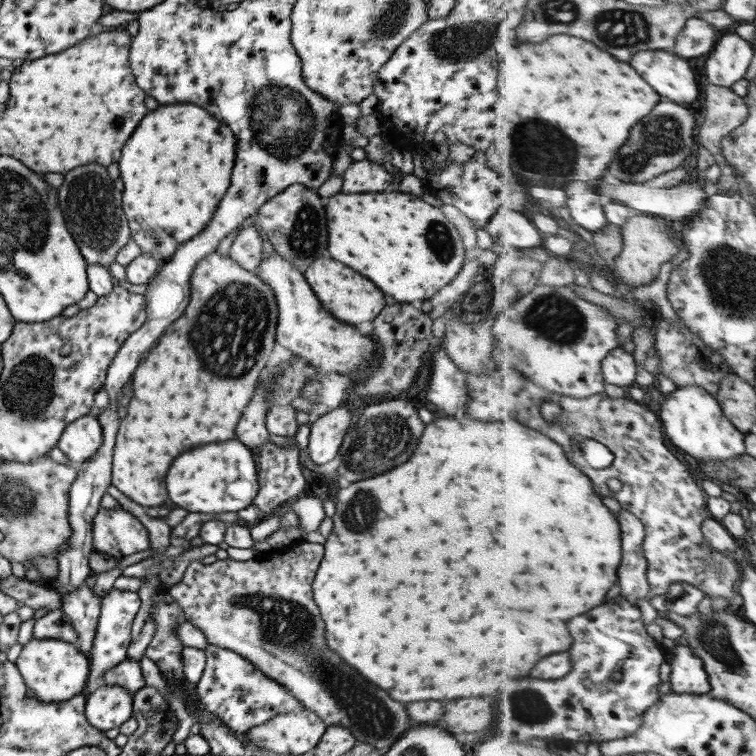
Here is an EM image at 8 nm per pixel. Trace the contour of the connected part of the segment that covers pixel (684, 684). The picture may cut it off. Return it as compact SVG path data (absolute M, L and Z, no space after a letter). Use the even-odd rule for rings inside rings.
M678 645L673 652L670 674L671 690L677 694L707 694L712 692L705 662L692 646Z

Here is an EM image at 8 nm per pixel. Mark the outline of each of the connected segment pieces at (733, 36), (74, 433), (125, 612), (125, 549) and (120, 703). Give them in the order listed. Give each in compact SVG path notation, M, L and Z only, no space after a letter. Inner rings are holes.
M729 31L718 39L716 48L710 53L710 57L705 63L705 72L707 81L711 84L719 86L729 87L733 84L737 84L739 80L744 80L751 62L753 62L753 56L755 56L755 47L753 44L749 44L748 40L745 40L737 32Z
M87 413L70 422L59 435L56 447L77 467L91 458L102 443L102 428L96 416Z
M113 587L100 598L100 614L95 628L95 638L93 638L92 649L89 649L89 656L86 656L89 661L89 676L86 678L86 684L101 677L105 671L113 669L115 665L126 659L126 650L130 644L130 628L139 606L140 599L136 593L127 593Z
M119 507L99 508L92 518L92 547L121 559L149 549L149 541L145 527L132 511Z
M102 685L86 695L84 715L89 726L105 732L131 717L132 693L119 685Z

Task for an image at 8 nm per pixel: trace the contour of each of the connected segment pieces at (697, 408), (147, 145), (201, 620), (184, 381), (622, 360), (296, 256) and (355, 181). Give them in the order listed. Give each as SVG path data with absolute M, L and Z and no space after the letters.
M700 386L678 387L669 393L662 405L661 420L673 444L695 459L727 460L744 455L745 433L725 414L716 396Z
M193 103L158 105L141 118L117 162L123 180L121 208L141 254L165 262L181 242L203 230L229 186L233 144L231 130Z
M302 540L289 545L284 552L245 561L227 557L205 565L192 560L184 570L181 580L168 587L166 592L183 611L185 621L203 633L207 645L236 652L265 677L284 686L302 704L303 709L314 712L326 726L341 726L349 730L353 739L374 746L382 755L393 742L401 738L401 734L413 728L413 722L405 714L403 704L391 700L371 682L367 684L365 678L361 678L353 668L345 666L345 662L325 646L325 630L317 606L312 600L311 588L321 556L322 544Z
M211 252L207 257L201 258L194 266L194 270L191 273L190 279L190 293L189 300L183 312L183 318L171 322L167 328L162 332L162 335L157 340L155 348L151 348L145 358L139 362L139 366L135 368L133 376L131 376L131 400L125 408L125 418L121 420L119 424L119 430L117 430L114 440L114 447L112 452L112 475L110 484L115 487L121 494L124 494L129 500L132 500L135 504L142 507L159 506L167 500L167 492L165 492L165 484L163 484L163 478L165 478L165 472L171 464L173 458L177 458L181 452L193 448L193 446L199 446L199 444L209 444L209 442L223 442L223 440L229 440L233 438L233 430L235 430L235 424L245 408L245 402L251 398L253 394L253 386L255 386L255 380L257 380L257 374L259 370L265 366L267 362L267 356L273 348L273 334L275 334L275 324L277 324L277 303L273 291L267 286L256 274L256 272L249 272L244 268L241 268L233 259L225 254L219 254L219 252Z
M621 346L612 350L605 358L602 369L604 379L609 384L622 387L635 386L638 377L636 358L633 353L627 353Z
M290 185L267 202L263 202L253 218L259 224L261 232L267 236L267 242L271 244L273 251L285 262L290 262L301 274L309 268L313 260L325 254L327 230L321 204L323 199L315 190L302 185Z
M365 158L352 161L342 178L341 192L353 194L353 192L381 192L389 186L391 175L385 172L382 165Z

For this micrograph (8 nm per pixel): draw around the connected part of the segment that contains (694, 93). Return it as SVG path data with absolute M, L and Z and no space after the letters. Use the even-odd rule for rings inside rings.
M642 50L633 56L631 66L637 66L645 80L673 102L689 104L701 96L691 64L671 50Z

